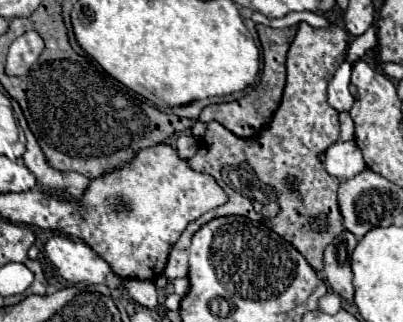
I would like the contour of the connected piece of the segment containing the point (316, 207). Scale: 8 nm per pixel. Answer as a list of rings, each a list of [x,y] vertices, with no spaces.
[[[300,23],[286,59],[288,81],[286,81],[284,97],[278,111],[274,113],[272,123],[266,129],[262,129],[258,137],[244,139],[244,141],[238,139],[234,133],[226,131],[226,127],[222,127],[220,123],[212,121],[208,125],[208,133],[202,139],[198,153],[188,161],[188,165],[194,171],[210,173],[224,187],[224,191],[228,191],[228,201],[222,207],[216,207],[214,211],[208,211],[206,215],[198,217],[184,229],[184,233],[180,235],[180,239],[176,241],[176,245],[168,255],[168,261],[162,273],[166,279],[172,281],[176,277],[188,275],[190,239],[208,221],[216,217],[228,217],[228,215],[240,215],[252,221],[264,219],[254,211],[250,199],[232,191],[222,181],[220,171],[226,165],[238,167],[242,163],[248,163],[252,169],[260,169],[260,171],[284,171],[284,179],[288,175],[296,179],[296,191],[290,191],[284,185],[284,205],[280,207],[280,213],[276,217],[268,219],[268,225],[272,227],[272,231],[284,237],[294,249],[298,249],[312,265],[312,269],[316,269],[318,273],[324,269],[322,253],[344,231],[344,227],[342,227],[342,215],[336,199],[336,189],[340,181],[326,173],[318,155],[334,141],[340,139],[338,111],[332,109],[326,101],[326,85],[334,77],[334,71],[340,67],[340,63],[346,59],[346,49],[348,49],[348,33],[340,25],[330,23],[328,27],[312,27],[308,23]]]

